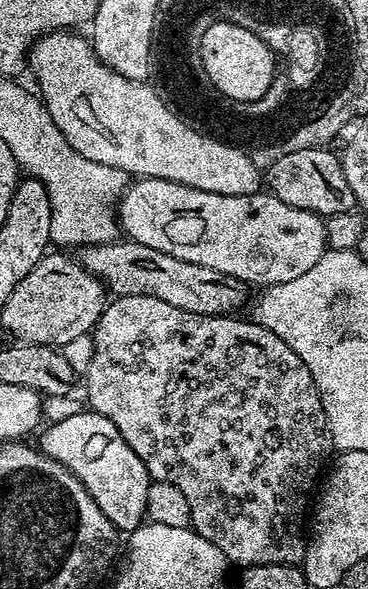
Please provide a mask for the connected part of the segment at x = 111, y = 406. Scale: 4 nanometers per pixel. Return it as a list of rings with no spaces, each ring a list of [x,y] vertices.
[[[120,295],[112,298],[107,306],[104,307],[103,316],[100,317],[98,323],[95,324],[95,330],[93,332],[95,349],[85,374],[85,380],[87,380],[87,399],[91,402],[88,404],[90,410],[96,411],[98,415],[105,417],[109,421],[113,421],[113,425],[117,425],[121,437],[125,437],[129,449],[133,449],[133,453],[137,453],[137,457],[141,457],[145,469],[151,474],[154,482],[177,485],[177,489],[181,489],[181,493],[185,493],[185,501],[189,501],[189,509],[191,510],[191,527],[198,535],[205,537],[205,541],[213,541],[213,545],[217,545],[217,549],[221,549],[221,553],[225,553],[228,564],[235,566],[236,563],[236,568],[239,569],[252,567],[253,565],[265,565],[266,563],[289,563],[292,565],[299,565],[302,564],[305,553],[307,552],[307,535],[305,534],[305,524],[309,519],[309,501],[307,505],[307,494],[310,493],[311,486],[316,486],[317,480],[315,481],[315,478],[320,478],[321,472],[325,467],[323,462],[326,461],[327,463],[329,459],[329,456],[327,457],[327,451],[330,452],[332,450],[331,434],[327,428],[325,409],[321,405],[319,390],[313,381],[313,377],[309,373],[309,369],[305,365],[305,361],[301,361],[301,357],[299,357],[297,353],[293,353],[293,349],[291,349],[281,337],[277,337],[277,333],[265,329],[261,324],[252,321],[250,318],[235,318],[239,317],[232,317],[231,315],[202,315],[201,313],[189,313],[185,309],[177,309],[173,305],[169,305],[169,301],[161,301],[157,297]]]

